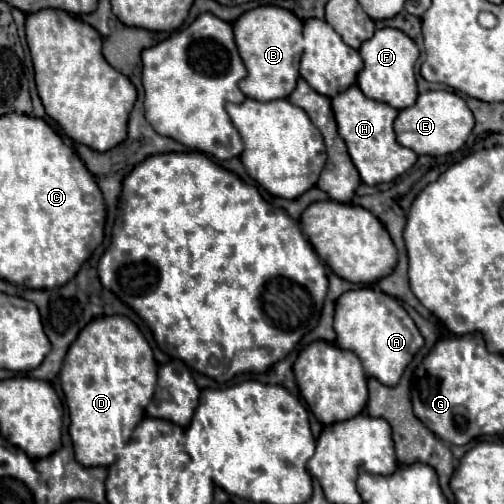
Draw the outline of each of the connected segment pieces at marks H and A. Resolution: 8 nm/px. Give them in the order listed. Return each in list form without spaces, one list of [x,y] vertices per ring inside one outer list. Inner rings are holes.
[[[352,85],[348,91],[332,97],[332,109],[338,121],[338,133],[346,141],[348,153],[366,185],[388,183],[416,163],[418,155],[412,149],[396,143],[392,125],[398,117],[398,111],[394,107],[364,97],[364,93],[356,85]]]
[[[378,287],[352,289],[340,295],[336,301],[334,331],[336,345],[340,345],[340,349],[352,349],[360,357],[366,371],[366,389],[369,378],[378,379],[382,385],[396,387],[406,365],[424,345],[424,337],[406,309],[394,297],[380,293]]]

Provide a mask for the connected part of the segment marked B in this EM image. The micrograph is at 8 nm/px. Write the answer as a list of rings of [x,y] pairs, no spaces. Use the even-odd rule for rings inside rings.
[[[270,5],[256,7],[234,23],[234,35],[240,57],[248,69],[246,79],[240,81],[240,89],[246,97],[256,101],[286,99],[296,87],[296,81],[304,79],[300,75],[300,61],[304,53],[304,21],[290,11]]]

